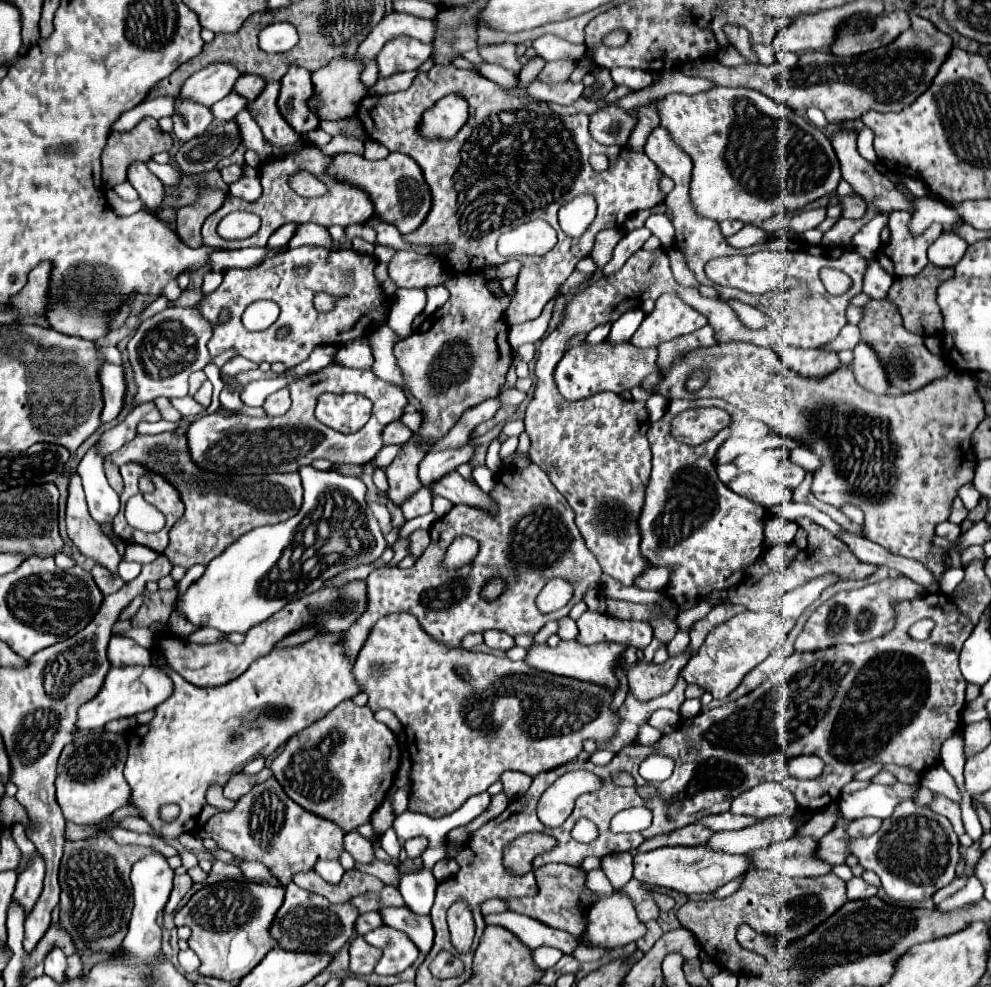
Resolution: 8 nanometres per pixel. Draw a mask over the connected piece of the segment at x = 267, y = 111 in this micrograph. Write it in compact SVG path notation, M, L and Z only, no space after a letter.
M268 83L262 89L262 95L258 95L258 99L248 103L248 111L254 117L254 121L260 125L266 141L270 141L276 147L292 145L300 137L288 127L282 115L278 115L280 111L276 107L276 99L278 99L278 83Z

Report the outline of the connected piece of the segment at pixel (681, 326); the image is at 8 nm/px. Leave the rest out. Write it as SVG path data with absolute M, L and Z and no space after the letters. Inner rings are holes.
M666 293L656 299L656 307L644 317L630 343L638 347L658 347L663 342L700 329L704 323L706 319L702 313L678 299L676 294Z

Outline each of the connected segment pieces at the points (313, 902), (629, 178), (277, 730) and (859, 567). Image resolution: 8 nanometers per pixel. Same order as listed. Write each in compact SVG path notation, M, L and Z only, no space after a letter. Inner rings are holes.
M288 883L284 903L278 909L278 913L270 925L270 935L278 943L278 949L330 955L334 959L340 953L340 949L348 943L348 939L352 937L356 917L358 917L358 911L350 903L334 905L320 895L308 893L300 887L296 887L294 883Z
M434 65L428 73L416 75L412 85L406 91L390 93L390 95L368 95L362 99L358 117L364 123L364 129L370 139L386 145L390 151L400 151L408 157L412 157L430 187L432 193L432 207L430 215L426 215L426 223L418 227L418 231L412 231L410 235L402 235L406 243L418 245L418 247L442 247L448 245L448 251L444 253L444 261L440 259L442 267L448 273L476 273L484 267L498 267L508 261L508 257L502 257L496 251L496 241L502 233L514 229L516 225L528 223L532 219L542 219L550 223L558 233L558 243L552 251L548 251L542 257L528 257L522 255L524 267L526 267L526 279L534 285L534 303L542 309L560 289L560 285L568 279L568 275L574 271L576 263L584 257L588 257L594 249L594 239L604 229L620 229L624 221L634 215L636 211L650 209L664 201L664 193L658 189L658 177L660 169L646 157L646 153L634 153L626 147L604 147L588 131L588 115L556 115L550 111L550 107L542 101L534 101L530 97L512 97L504 93L494 83L482 81L480 75L468 73L464 69L456 69L454 65ZM458 93L462 95L470 105L470 117L468 123L458 131L458 135L446 143L434 143L426 141L418 135L418 125L422 114L430 109L438 99L444 95ZM592 153L606 153L610 165L606 171L594 171L590 165ZM590 193L596 199L598 215L588 227L588 231L572 239L568 237L556 219L558 209L572 201L576 195Z
M324 635L312 639L300 647L276 649L260 659L256 659L236 681L226 685L198 689L182 679L170 665L158 665L172 677L174 691L172 695L156 707L154 719L144 727L146 731L132 731L128 737L128 761L124 767L124 779L130 785L130 803L138 809L140 817L150 823L154 833L164 839L178 839L184 833L200 831L206 819L222 813L220 809L206 803L206 789L210 783L224 785L234 773L240 773L246 763L256 759L258 755L268 757L274 753L284 741L288 741L298 731L306 729L314 721L322 719L330 709L334 709L340 701L350 699L360 689L352 677L352 663L344 657L344 651L338 643L336 635ZM164 803L178 803L180 815L172 823L162 823L158 819L158 809Z
M804 517L798 519L798 525L808 531L808 547L806 547L804 551L800 551L800 553L794 557L792 565L786 567L784 571L766 575L764 579L760 579L760 581L758 581L756 585L752 585L752 587L748 587L748 585L738 585L738 587L728 589L728 599L726 599L726 601L730 601L730 603L744 603L750 611L760 611L762 607L758 607L758 605L762 605L762 599L766 599L766 597L768 597L768 599L770 599L770 597L772 597L772 599L778 599L782 593L792 591L792 589L796 589L796 587L800 587L800 585L804 585L804 583L808 583L808 581L812 581L812 579L824 577L824 575L828 575L828 573L836 573L842 581L846 581L846 579L866 579L868 575L872 575L872 573L876 571L874 565L862 563L858 557L852 557L848 545L846 545L844 541L832 537L824 527L812 523L810 519L804 519Z

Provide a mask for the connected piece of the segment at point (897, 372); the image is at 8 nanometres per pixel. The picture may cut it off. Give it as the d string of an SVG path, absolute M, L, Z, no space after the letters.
M870 299L864 305L864 315L858 323L858 329L860 329L862 341L876 351L884 371L888 373L890 385L898 387L902 393L918 391L924 385L932 383L934 379L942 379L950 373L950 367L944 363L944 359L930 353L920 335L914 335L902 327L902 317L900 317L898 309L884 299L882 301Z

